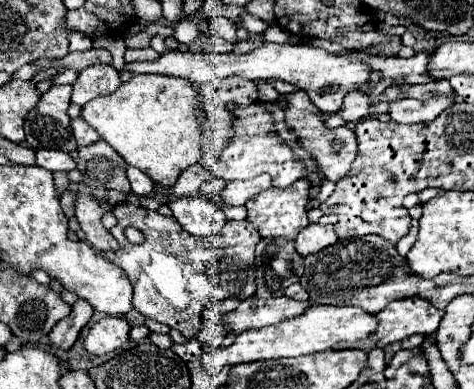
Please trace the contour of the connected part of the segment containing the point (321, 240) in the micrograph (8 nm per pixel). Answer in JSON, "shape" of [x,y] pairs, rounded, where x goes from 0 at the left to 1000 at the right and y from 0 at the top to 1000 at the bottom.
{"shape":[[[652,576],[643,581],[627,612],[622,612],[622,632],[627,632],[627,648],[635,648],[639,658],[648,653],[665,653],[673,648],[677,638],[686,632],[698,632],[707,627],[715,612],[703,591],[703,581],[677,581],[677,576]]]}

